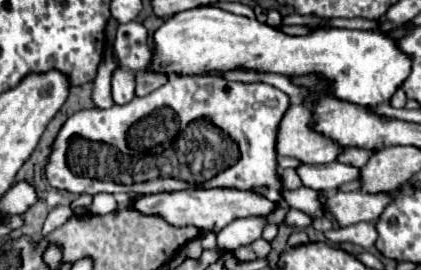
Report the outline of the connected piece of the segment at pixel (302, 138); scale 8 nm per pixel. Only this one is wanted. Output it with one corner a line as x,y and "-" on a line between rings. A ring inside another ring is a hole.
291,102
277,132
277,154
293,156
303,164
335,162
345,148
313,130
313,112
305,104

